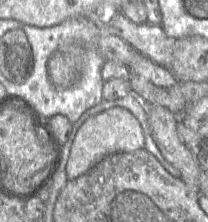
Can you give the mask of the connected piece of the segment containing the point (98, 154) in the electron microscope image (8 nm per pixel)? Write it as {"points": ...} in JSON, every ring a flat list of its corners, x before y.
{"points":[[114,107,90,117,79,129,73,142,66,172,73,180,99,163,104,157,116,152,131,152,145,146,145,137,137,118,127,109]]}

